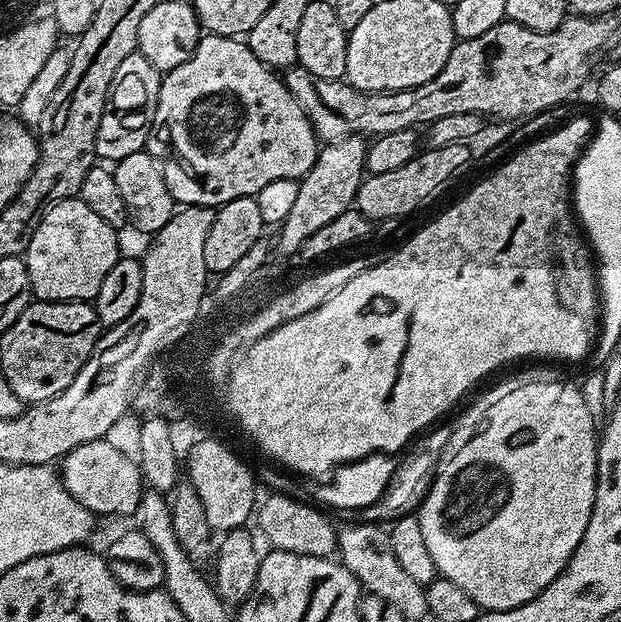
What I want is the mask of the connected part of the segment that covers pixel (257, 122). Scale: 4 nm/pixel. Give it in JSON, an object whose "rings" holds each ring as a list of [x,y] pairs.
{"rings":[[[209,33],[203,34],[199,38],[192,57],[188,61],[184,61],[184,65],[163,74],[160,97],[156,105],[156,117],[150,130],[148,150],[151,157],[160,165],[162,176],[172,193],[175,204],[217,209],[223,207],[228,201],[236,201],[236,197],[257,196],[258,191],[264,189],[264,185],[270,184],[271,181],[277,179],[301,180],[302,176],[307,175],[312,169],[320,150],[320,140],[314,134],[314,127],[310,124],[309,119],[302,112],[302,106],[292,97],[292,93],[286,87],[285,82],[279,76],[277,79],[274,75],[277,74],[271,68],[265,67],[256,57],[256,53],[252,53],[249,42],[233,35],[211,35]]]}

